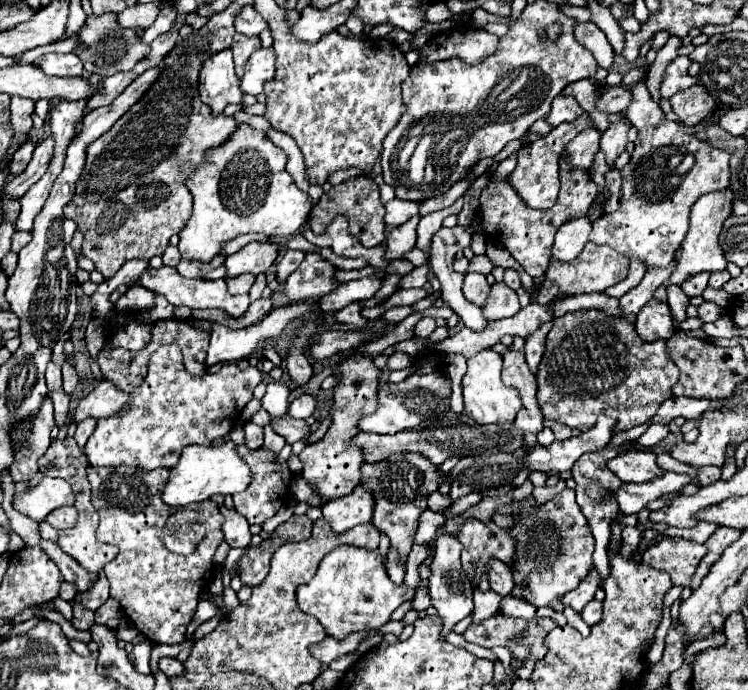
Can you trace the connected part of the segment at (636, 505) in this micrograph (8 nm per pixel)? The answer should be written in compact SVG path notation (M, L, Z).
M664 472L662 476L644 482L644 484L624 484L616 492L616 500L620 504L620 512L634 514L646 508L648 502L658 500L660 496L668 492L676 492L680 486L690 484L694 478L690 474L678 474L678 472Z

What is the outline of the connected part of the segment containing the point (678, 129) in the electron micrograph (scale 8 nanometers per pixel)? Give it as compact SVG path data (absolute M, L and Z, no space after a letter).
M644 82L632 88L632 102L626 108L626 118L638 130L636 148L622 172L620 208L612 214L602 214L590 232L592 244L606 244L628 258L638 258L646 268L666 268L676 256L676 250L686 236L690 206L708 192L728 188L730 154L722 148L696 138L682 124L666 120L660 106L652 100Z

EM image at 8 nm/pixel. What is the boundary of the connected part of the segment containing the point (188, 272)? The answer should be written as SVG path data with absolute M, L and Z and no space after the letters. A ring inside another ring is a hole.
M220 254L218 258L214 258L214 262L208 262L208 264L180 260L180 264L178 264L176 268L178 268L178 270L180 270L180 274L182 274L182 276L186 276L186 278L202 278L210 268L216 268L216 266L224 264L224 260L226 260L226 256L222 256L222 254Z

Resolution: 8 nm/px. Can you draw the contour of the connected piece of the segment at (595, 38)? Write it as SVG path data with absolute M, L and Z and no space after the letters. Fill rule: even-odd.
M594 22L578 24L578 26L574 28L574 32L576 32L576 34L574 34L576 40L578 40L586 50L592 52L592 56L594 56L596 62L598 62L598 66L610 68L610 66L614 64L614 56L616 56L616 54L614 54L614 50L612 50L606 34L604 34Z

